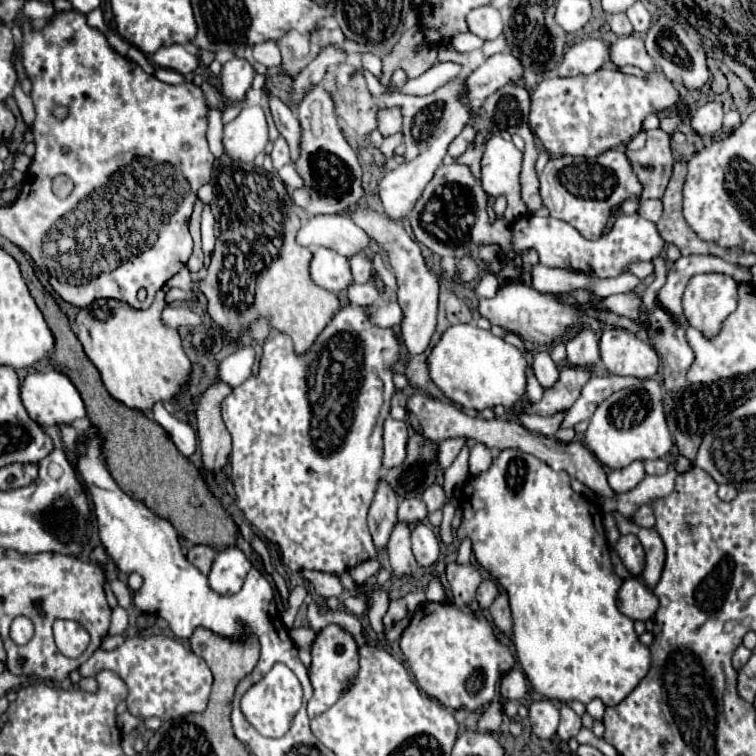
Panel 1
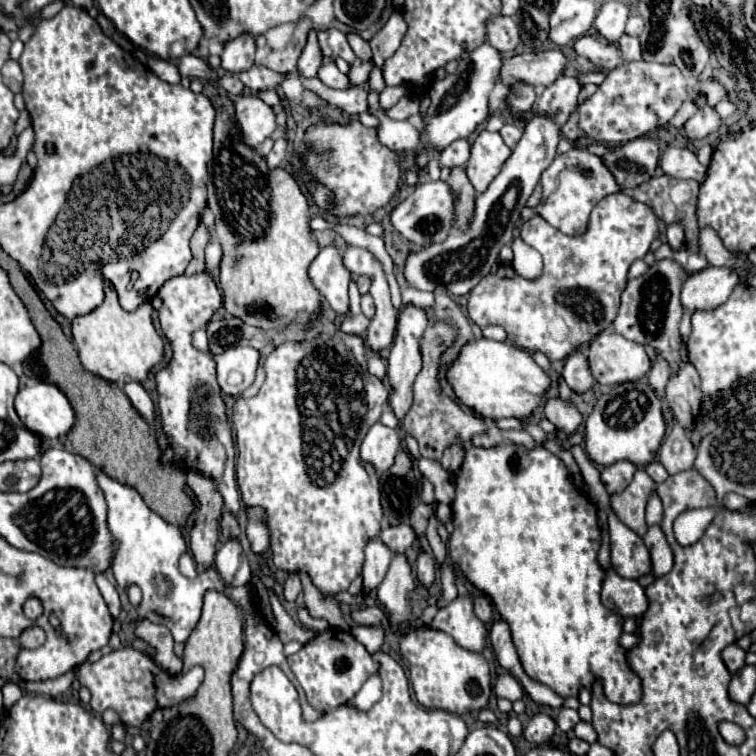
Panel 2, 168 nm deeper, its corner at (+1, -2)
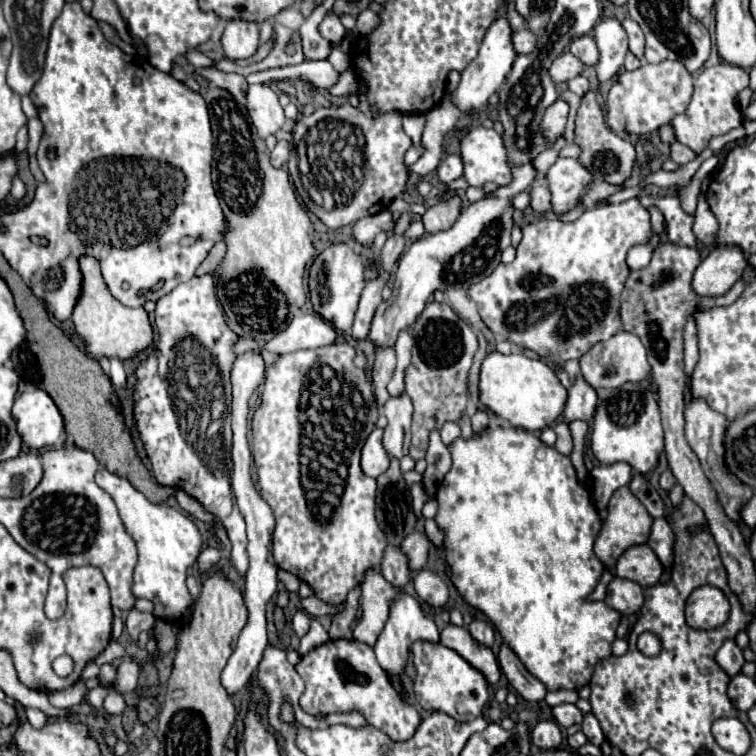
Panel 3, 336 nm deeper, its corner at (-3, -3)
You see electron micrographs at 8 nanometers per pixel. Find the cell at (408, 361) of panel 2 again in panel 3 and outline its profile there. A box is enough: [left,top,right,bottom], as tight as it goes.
[381,392,413,458]

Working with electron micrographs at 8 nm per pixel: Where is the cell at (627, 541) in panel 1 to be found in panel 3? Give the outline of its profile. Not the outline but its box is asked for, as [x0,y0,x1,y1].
[615,544,663,586]

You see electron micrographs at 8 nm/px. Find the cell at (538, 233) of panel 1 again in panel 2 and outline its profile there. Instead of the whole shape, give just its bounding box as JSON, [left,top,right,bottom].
[467,193,659,361]

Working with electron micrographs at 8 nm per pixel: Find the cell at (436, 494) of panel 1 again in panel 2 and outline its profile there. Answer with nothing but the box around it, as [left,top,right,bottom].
[409,503,433,537]

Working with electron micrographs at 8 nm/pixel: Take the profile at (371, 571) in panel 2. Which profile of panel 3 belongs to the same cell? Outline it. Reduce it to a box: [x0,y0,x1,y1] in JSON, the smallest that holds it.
[353,568,399,646]

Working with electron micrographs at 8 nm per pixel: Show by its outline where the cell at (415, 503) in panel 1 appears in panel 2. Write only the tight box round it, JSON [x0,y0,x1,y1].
[379,523,415,553]

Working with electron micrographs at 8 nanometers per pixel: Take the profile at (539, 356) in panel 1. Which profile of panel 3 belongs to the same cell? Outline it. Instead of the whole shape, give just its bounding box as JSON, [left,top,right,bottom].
[553,422,573,454]

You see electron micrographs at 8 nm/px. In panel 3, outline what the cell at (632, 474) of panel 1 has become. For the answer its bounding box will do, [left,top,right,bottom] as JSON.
[591,462,631,508]

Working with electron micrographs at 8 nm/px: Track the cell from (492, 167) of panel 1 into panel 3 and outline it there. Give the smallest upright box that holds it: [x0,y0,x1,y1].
[461,126,511,188]

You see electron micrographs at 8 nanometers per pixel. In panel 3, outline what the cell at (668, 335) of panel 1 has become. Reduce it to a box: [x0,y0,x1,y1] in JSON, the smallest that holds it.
[685,398,753,524]

